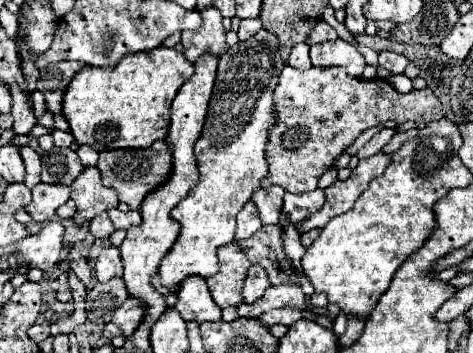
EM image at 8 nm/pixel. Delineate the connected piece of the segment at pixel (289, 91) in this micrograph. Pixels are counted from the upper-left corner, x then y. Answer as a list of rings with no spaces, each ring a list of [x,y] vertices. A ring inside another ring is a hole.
[[[284,66],[280,82],[274,90],[278,124],[272,126],[266,160],[270,166],[262,186],[282,186],[286,192],[302,194],[316,188],[318,178],[334,160],[356,140],[356,136],[370,128],[382,126],[392,120],[396,124],[412,122],[434,122],[444,118],[440,100],[430,88],[412,90],[400,94],[388,80],[362,80],[352,78],[340,66],[332,68],[310,68],[300,72],[292,66]]]

